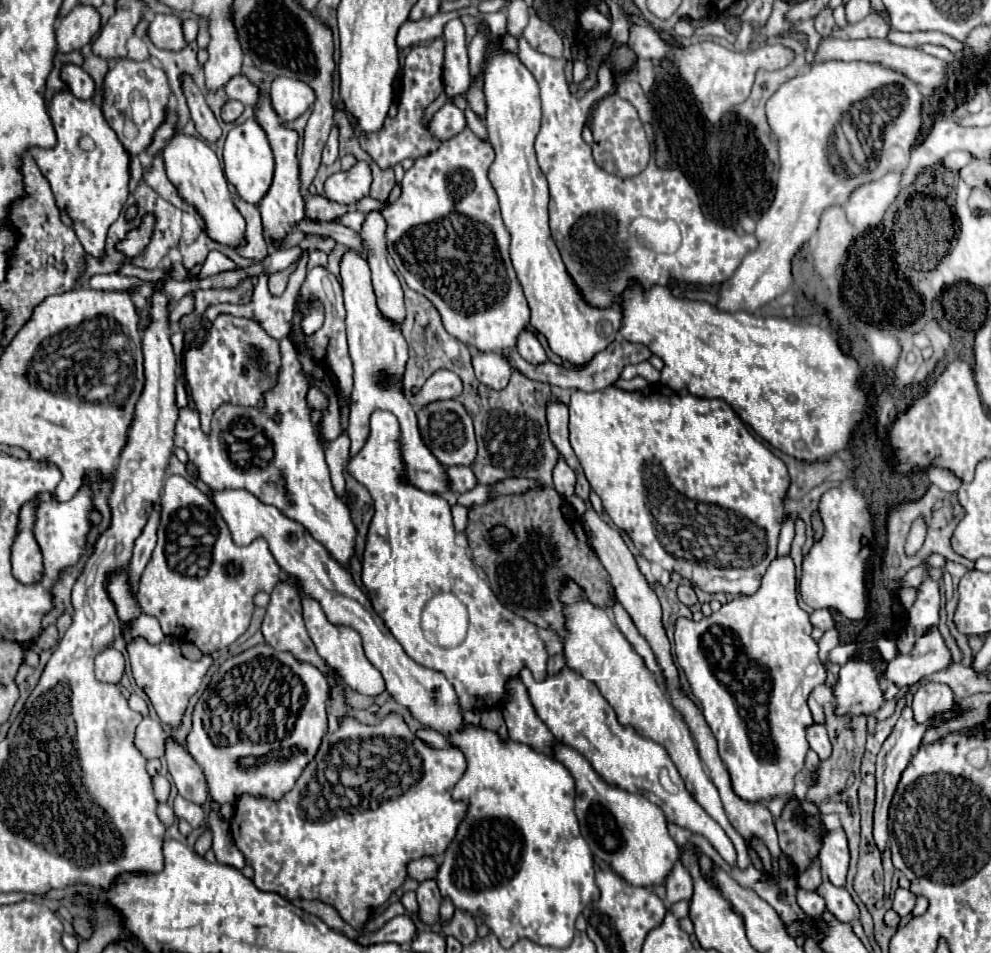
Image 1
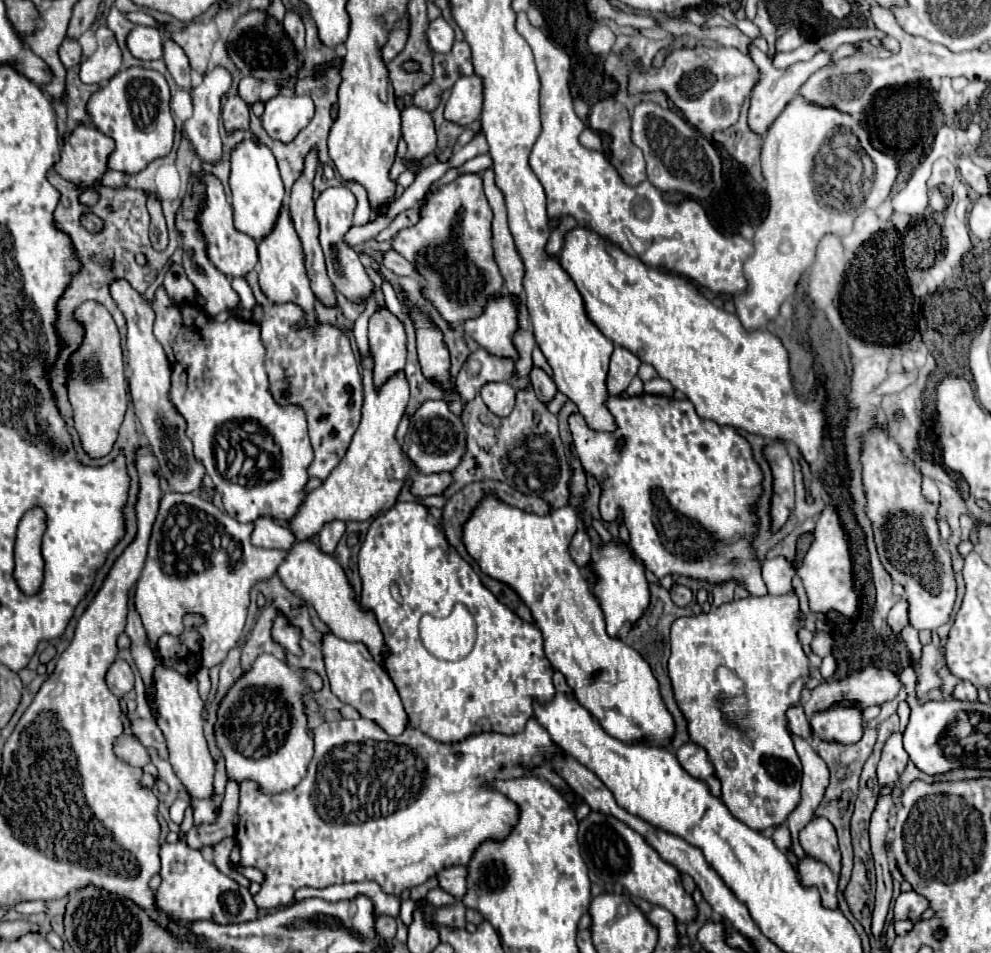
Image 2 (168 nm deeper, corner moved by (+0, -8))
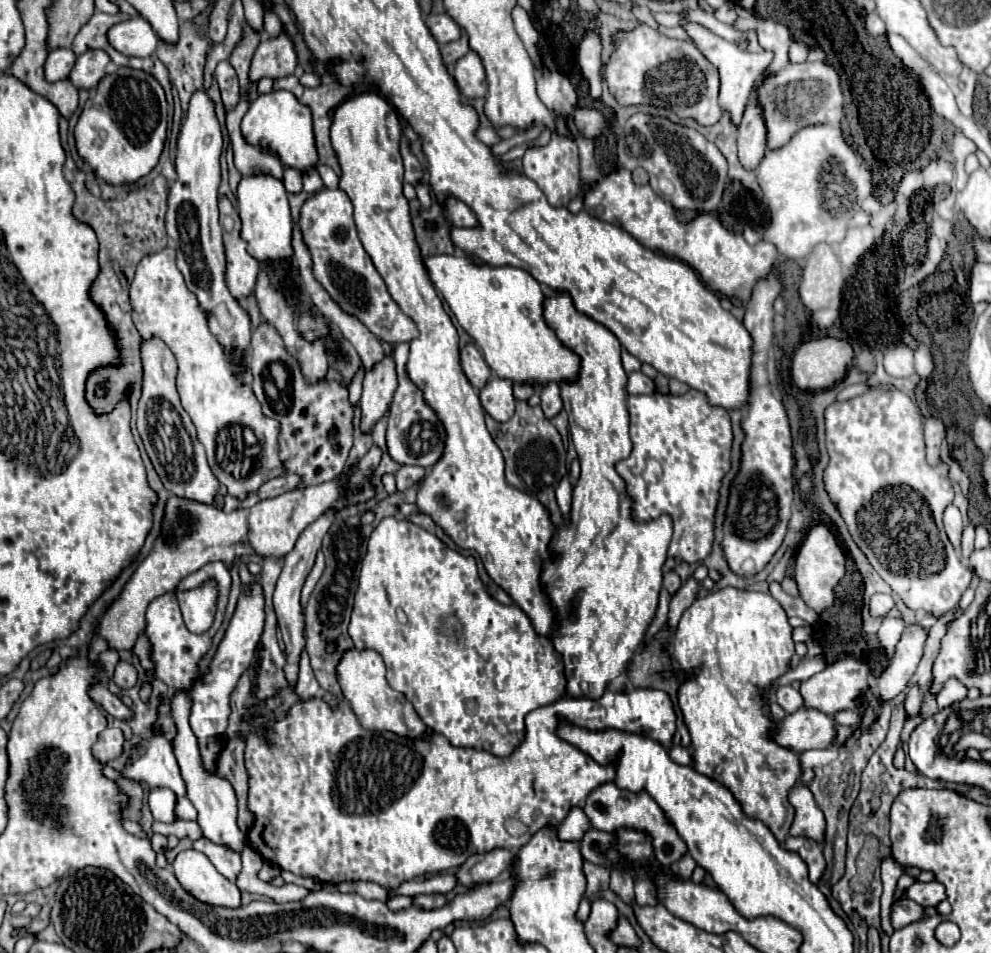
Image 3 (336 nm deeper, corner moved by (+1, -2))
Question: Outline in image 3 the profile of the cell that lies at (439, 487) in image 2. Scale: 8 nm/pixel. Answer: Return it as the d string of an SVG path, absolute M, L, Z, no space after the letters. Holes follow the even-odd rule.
M400 466L396 472L396 488L404 492L406 488L414 486L424 476L424 468L420 466Z

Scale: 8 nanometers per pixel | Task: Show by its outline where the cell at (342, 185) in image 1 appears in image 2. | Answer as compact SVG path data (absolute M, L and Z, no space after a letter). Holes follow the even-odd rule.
M333 186L333 188L327 188L321 192L321 196L315 200L315 216L319 220L319 226L321 226L321 232L319 232L319 240L321 240L321 248L325 252L325 262L327 262L327 274L329 274L329 280L335 284L335 288L345 294L347 298L355 300L355 302L361 302L361 300L367 300L371 290L373 290L373 284L359 260L359 256L343 242L343 234L351 228L353 224L353 210L357 206L357 200L355 196L351 194L351 190L347 186Z

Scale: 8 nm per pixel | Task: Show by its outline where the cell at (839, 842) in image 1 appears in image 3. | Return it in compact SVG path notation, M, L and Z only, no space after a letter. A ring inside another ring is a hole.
M794 786L788 794L788 800L796 810L794 822L790 826L790 836L806 836L822 844L826 820L824 820L822 810L814 802L814 796L810 794L810 790L806 786Z

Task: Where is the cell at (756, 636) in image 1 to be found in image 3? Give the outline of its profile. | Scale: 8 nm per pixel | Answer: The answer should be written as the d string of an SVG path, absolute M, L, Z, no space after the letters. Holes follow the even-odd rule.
M722 588L710 592L704 598L698 598L688 610L684 610L682 624L678 624L672 640L672 660L678 668L694 674L694 678L682 682L678 690L680 710L684 714L684 722L690 730L694 746L692 768L698 774L728 788L740 804L742 812L752 820L764 822L780 844L786 840L794 818L794 808L788 802L788 792L798 780L800 762L794 752L778 746L768 738L774 732L774 724L764 714L760 692L790 668L788 664L792 654L792 626L788 624L782 606L770 594L738 588Z

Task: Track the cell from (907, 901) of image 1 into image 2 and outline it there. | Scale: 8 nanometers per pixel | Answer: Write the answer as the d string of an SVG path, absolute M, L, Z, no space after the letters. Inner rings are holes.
M901 892L901 896L895 900L895 920L911 920L917 922L921 914L929 908L929 902L925 896L917 892Z

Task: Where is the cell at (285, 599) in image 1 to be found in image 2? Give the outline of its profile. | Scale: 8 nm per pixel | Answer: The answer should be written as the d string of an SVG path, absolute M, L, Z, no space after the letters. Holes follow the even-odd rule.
M277 610L277 616L271 628L271 636L273 636L273 642L279 644L285 654L295 654L295 656L303 654L303 648L299 644L301 628L295 626L281 610Z

